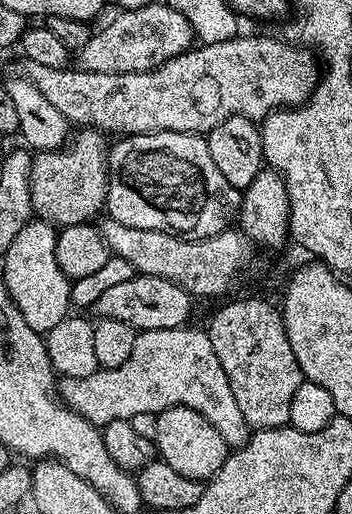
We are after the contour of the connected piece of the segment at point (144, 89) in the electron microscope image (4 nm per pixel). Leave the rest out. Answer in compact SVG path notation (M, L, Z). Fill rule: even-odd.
M239 34L233 36L228 42L212 42L211 44L199 43L197 46L191 47L189 50L182 52L176 58L164 61L159 68L153 68L150 72L117 72L116 74L108 74L107 72L83 72L81 67L67 66L64 68L53 68L52 66L40 66L39 64L27 63L24 68L25 75L30 77L30 81L40 90L40 94L44 94L44 98L48 98L48 102L52 102L52 106L56 106L56 110L60 110L60 114L64 114L64 118L70 121L71 125L81 126L82 128L96 128L103 134L111 134L121 138L124 136L139 136L140 134L148 134L149 132L192 132L195 134L208 134L216 126L220 126L220 122L224 122L233 116L243 116L255 122L261 122L267 116L278 111L280 108L297 108L307 98L317 86L320 79L320 64L314 61L315 53L305 46L299 46L297 43L289 42L285 44L282 40L277 40L274 36L245 36Z

